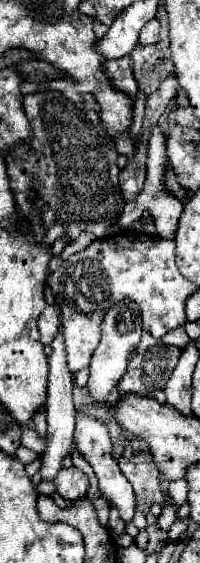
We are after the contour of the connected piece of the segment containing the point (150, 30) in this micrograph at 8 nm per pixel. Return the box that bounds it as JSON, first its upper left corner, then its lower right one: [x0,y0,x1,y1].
[139,18,159,46]

